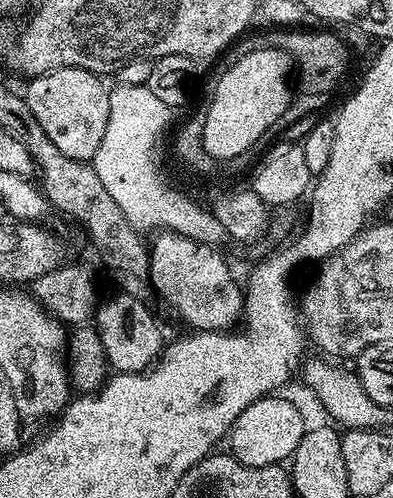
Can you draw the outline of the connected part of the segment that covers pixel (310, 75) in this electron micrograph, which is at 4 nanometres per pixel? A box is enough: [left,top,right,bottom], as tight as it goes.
[211,29,348,93]

